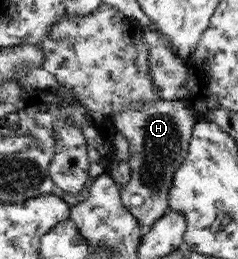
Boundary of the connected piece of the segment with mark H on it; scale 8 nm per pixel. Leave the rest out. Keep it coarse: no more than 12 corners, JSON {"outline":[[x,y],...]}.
{"outline":[[180,100],[120,110],[122,203],[141,233],[166,215],[198,113]]}

